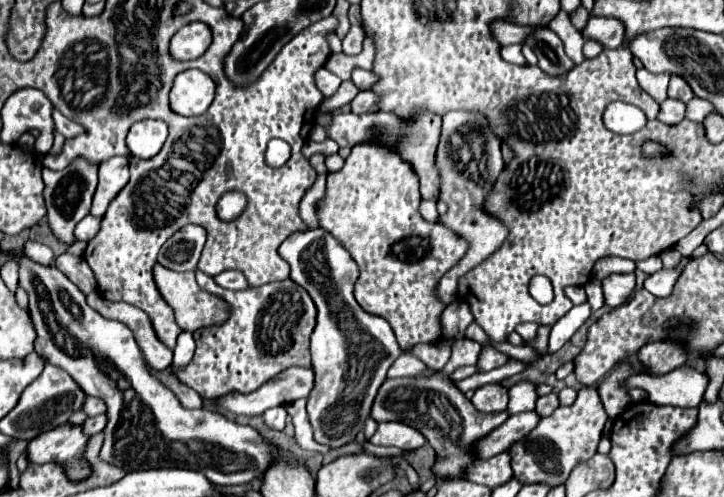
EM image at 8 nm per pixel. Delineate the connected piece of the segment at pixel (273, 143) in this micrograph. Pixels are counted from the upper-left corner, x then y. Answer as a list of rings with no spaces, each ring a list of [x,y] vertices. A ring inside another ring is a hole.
[[[273,139],[269,142],[265,152],[267,164],[273,168],[281,167],[290,158],[290,147],[280,139]]]

